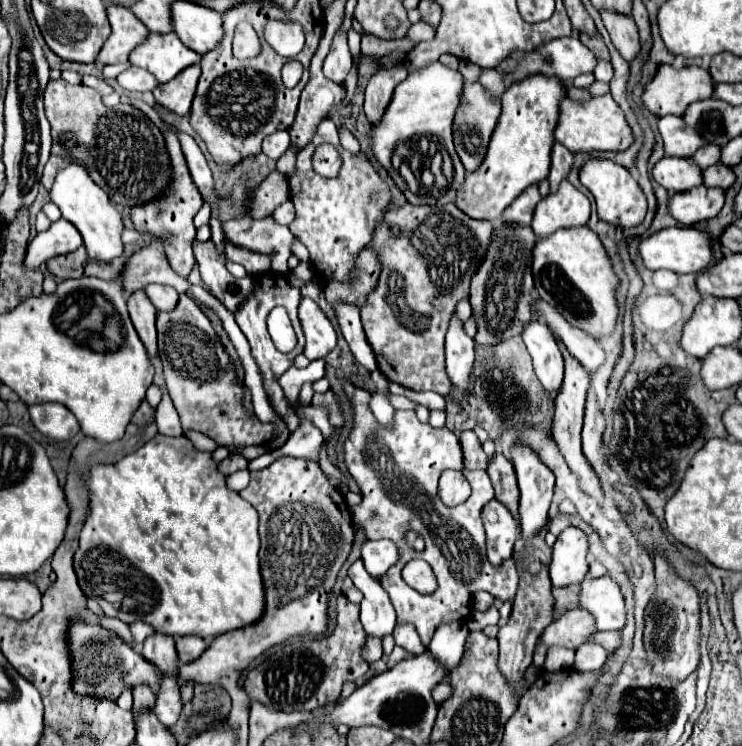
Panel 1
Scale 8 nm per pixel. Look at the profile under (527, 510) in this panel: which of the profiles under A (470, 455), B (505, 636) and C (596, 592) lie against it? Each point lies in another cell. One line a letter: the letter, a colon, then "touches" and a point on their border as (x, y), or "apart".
A: apart
B: touches (532, 535)
C: apart

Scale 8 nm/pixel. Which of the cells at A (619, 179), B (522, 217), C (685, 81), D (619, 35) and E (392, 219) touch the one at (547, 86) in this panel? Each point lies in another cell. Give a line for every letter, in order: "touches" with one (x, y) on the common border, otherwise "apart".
A: apart
B: touches (514, 200)
C: apart
D: apart
E: touches (471, 216)

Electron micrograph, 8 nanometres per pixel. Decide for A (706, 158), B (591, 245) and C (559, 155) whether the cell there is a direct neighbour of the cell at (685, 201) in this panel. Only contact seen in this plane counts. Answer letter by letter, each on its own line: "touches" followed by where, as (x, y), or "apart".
A: apart
B: apart
C: apart

